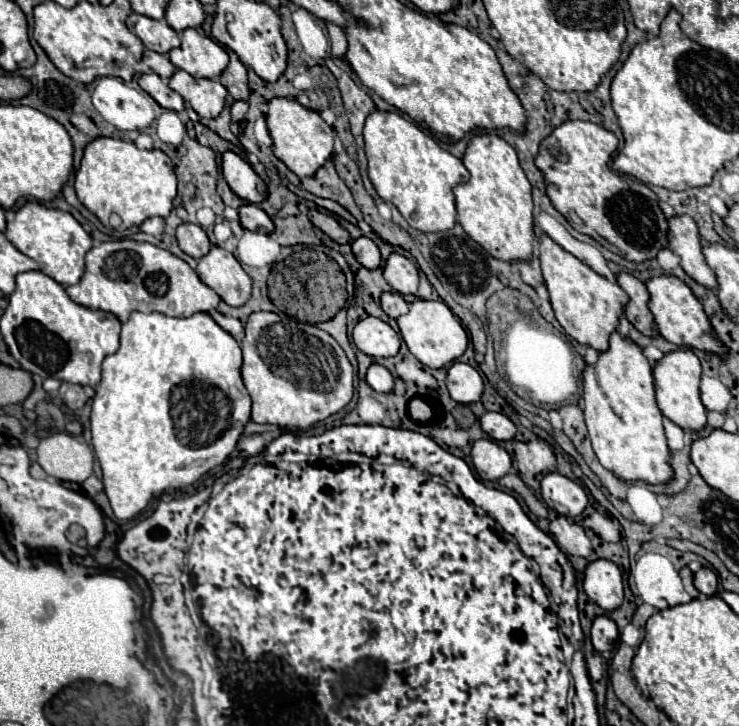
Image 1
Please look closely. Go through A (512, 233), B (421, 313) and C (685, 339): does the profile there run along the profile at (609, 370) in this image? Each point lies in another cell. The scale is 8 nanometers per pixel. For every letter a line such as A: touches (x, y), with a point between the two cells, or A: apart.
A: apart
B: apart
C: apart

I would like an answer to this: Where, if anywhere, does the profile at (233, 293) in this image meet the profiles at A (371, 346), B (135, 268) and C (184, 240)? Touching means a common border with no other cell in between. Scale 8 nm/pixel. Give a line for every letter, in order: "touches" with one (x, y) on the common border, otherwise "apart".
A: apart
B: touches (207, 285)
C: touches (206, 253)

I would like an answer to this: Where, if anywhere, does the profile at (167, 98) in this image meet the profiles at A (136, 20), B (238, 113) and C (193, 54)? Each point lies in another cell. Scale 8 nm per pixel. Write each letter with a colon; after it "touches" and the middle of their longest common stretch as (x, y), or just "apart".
A: apart
B: apart
C: apart

